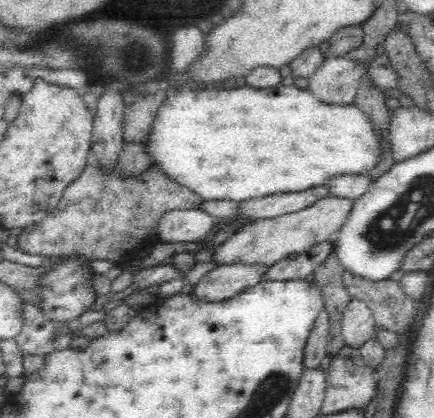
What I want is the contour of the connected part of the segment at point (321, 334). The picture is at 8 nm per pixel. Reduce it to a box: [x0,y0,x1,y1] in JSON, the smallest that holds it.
[303,308,330,369]

